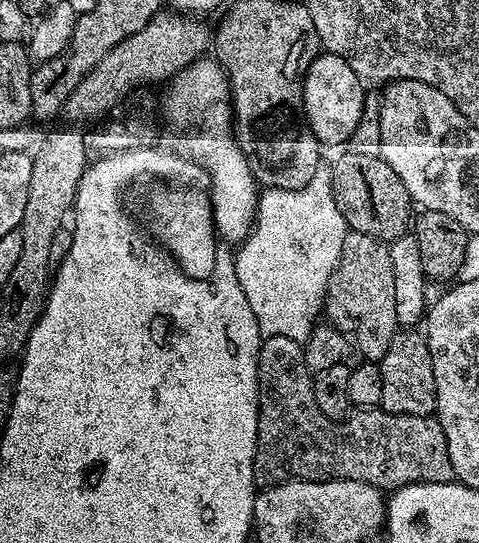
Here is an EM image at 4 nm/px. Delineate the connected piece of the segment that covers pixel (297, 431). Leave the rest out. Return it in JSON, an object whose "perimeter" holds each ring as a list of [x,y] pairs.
{"perimeter":[[[268,335],[259,344],[259,420],[257,421],[257,445],[255,446],[255,486],[259,489],[266,489],[277,483],[289,483],[293,479],[312,479],[318,483],[326,479],[348,479],[368,483],[380,489],[388,489],[387,487],[398,489],[407,487],[411,483],[450,483],[455,479],[455,470],[449,461],[445,433],[441,429],[438,418],[431,415],[398,415],[382,409],[359,409],[348,414],[339,422],[325,417],[325,413],[321,413],[321,409],[317,409],[313,379],[305,366],[301,344],[297,341],[289,341],[289,337]]]}

